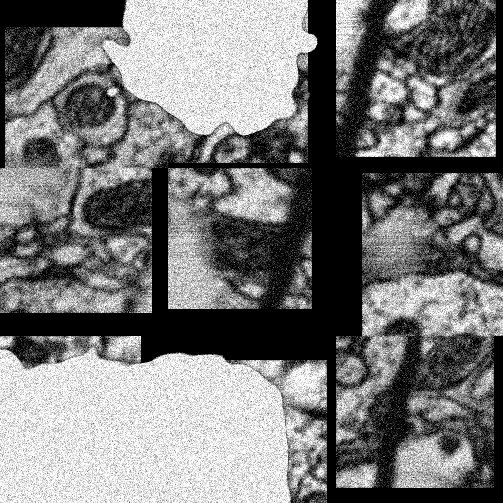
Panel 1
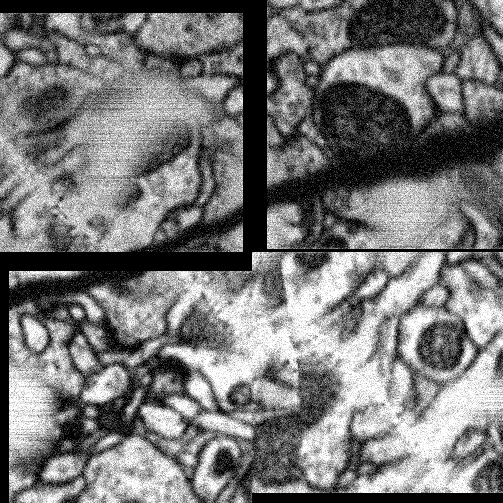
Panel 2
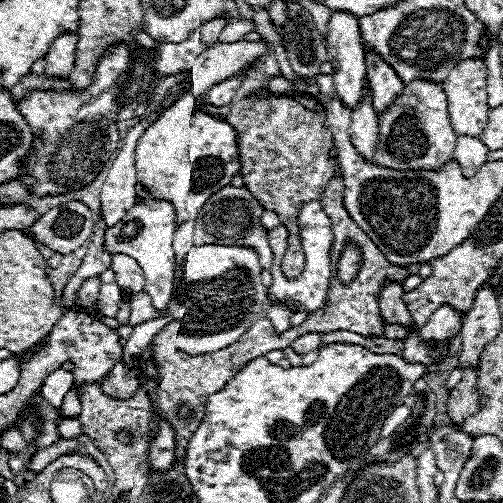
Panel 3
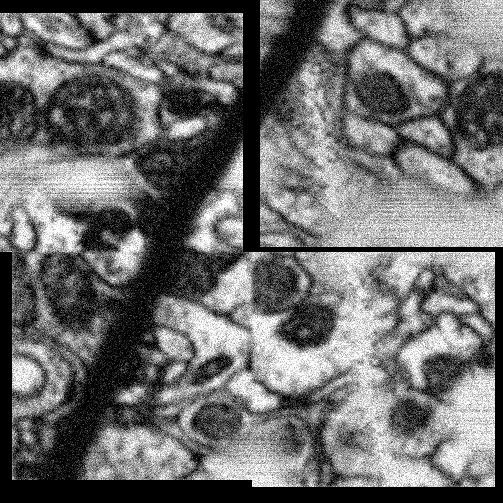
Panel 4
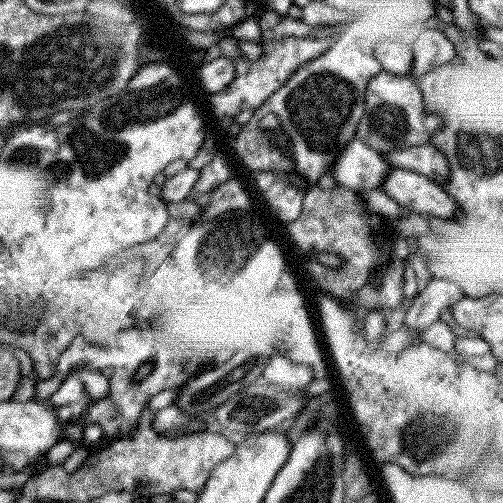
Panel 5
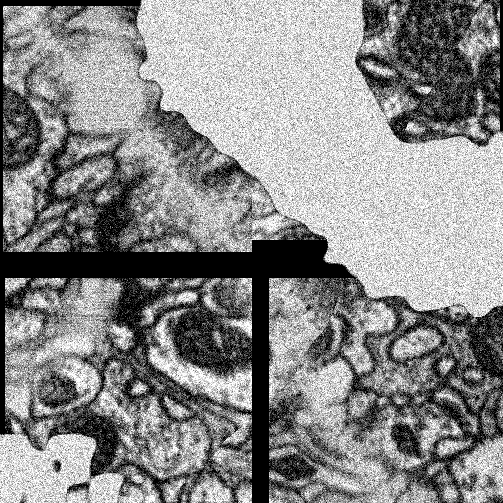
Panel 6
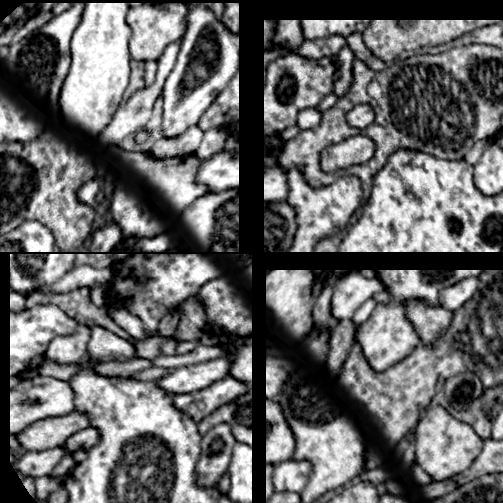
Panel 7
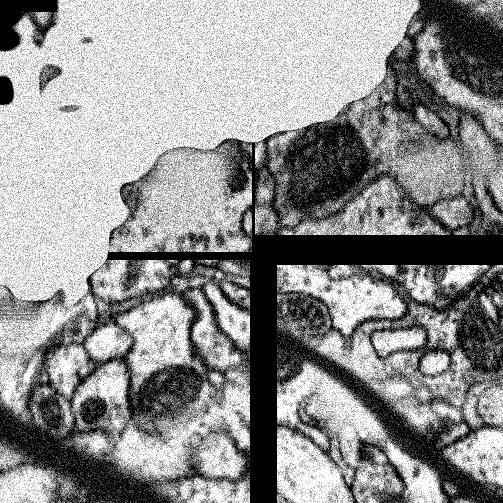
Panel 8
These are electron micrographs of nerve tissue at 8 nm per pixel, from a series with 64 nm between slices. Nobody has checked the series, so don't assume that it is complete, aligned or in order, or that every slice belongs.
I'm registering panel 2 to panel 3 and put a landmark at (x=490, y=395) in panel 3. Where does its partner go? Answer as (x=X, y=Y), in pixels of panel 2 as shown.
(x=190, y=29)

